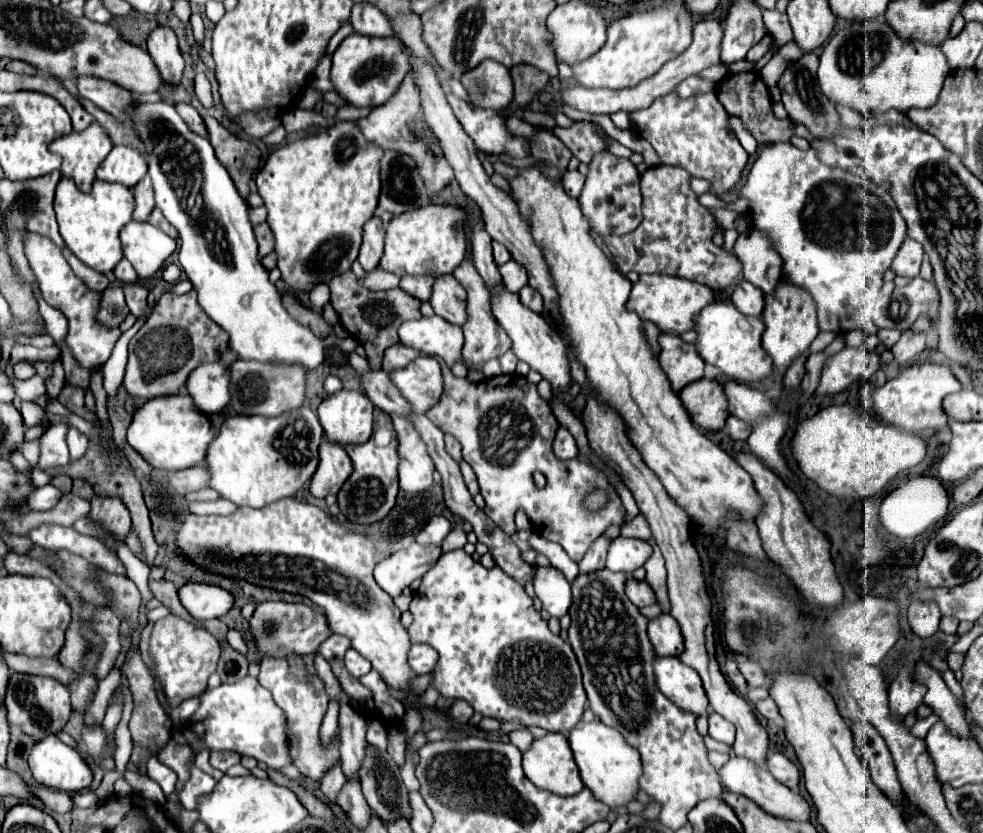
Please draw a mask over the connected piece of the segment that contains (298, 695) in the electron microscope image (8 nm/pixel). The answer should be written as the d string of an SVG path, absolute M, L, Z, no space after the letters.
M265 658L265 660L261 660L259 684L263 684L263 688L267 688L273 694L273 700L285 712L289 756L293 760L293 766L297 766L303 776L309 776L313 780L321 780L321 776L325 776L325 772L331 766L339 764L339 730L335 732L335 736L331 738L331 742L327 746L323 744L323 740L319 736L323 716L327 712L327 702L329 702L323 680L319 680L317 674L309 674L307 678L299 678L289 670L287 660Z

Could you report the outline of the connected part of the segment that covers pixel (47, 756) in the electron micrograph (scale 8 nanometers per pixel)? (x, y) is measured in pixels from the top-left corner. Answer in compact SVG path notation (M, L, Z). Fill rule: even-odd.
M55 734L37 742L29 754L33 778L61 792L81 792L89 788L93 776L77 750L63 744Z

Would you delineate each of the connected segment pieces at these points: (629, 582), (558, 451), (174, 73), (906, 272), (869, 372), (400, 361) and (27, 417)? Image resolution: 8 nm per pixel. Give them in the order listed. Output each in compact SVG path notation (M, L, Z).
M627 576L627 580L625 580L625 592L627 592L627 598L629 598L637 608L651 606L651 604L657 602L651 586L649 586L647 582L635 580L633 576Z
M561 426L557 430L557 438L553 442L553 454L559 458L559 460L571 460L577 456L577 442L575 438L571 436L571 432Z
M157 26L147 38L147 52L165 82L177 84L183 74L183 56L177 44L177 34L169 26Z
M907 238L901 246L901 250L897 252L893 264L891 264L891 270L897 274L897 276L905 276L905 278L915 278L919 274L919 266L921 266L921 260L923 260L923 248L913 240L913 238Z
M843 348L839 354L835 354L833 358L829 358L823 366L823 374L817 386L815 394L837 394L843 392L847 386L851 386L855 380L868 381L880 369L880 358L874 352L869 352L869 360L867 360L867 352L861 348Z
M393 344L391 348L385 350L385 356L383 356L383 368L389 372L389 370L395 370L399 366L407 366L413 358L415 358L415 350L411 346L405 346L405 344Z
M24 401L21 403L20 412L27 428L41 424L45 411L38 405Z

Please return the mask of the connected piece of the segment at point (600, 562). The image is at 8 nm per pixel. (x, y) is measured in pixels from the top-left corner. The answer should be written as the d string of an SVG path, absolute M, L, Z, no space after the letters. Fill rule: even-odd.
M603 536L597 538L593 546L587 550L587 554L583 556L583 560L579 562L579 570L587 574L587 572L597 572L599 568L605 568L607 548L609 548L609 540Z

